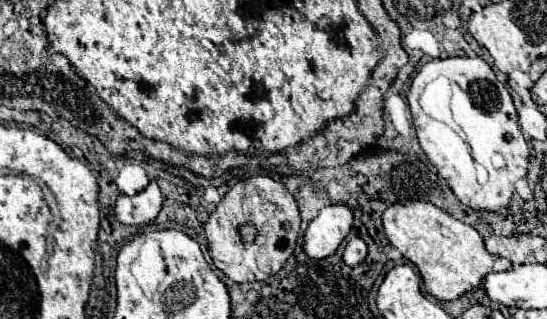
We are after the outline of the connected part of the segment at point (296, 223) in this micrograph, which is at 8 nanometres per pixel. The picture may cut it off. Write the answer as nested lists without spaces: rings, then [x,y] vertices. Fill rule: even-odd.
[[[258,175],[238,181],[222,197],[216,211],[208,217],[204,229],[214,265],[236,283],[256,283],[276,275],[292,255],[300,231],[300,213],[294,197],[280,181]],[[246,221],[254,223],[258,229],[258,237],[252,243],[244,243],[238,235],[240,225]]]

